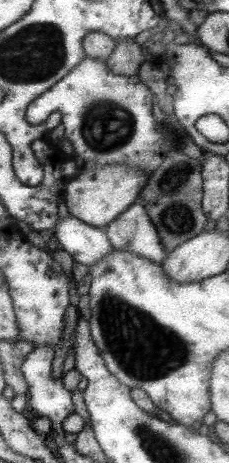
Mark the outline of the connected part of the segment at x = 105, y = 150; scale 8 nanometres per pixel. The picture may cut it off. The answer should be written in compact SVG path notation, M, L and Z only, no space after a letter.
M83 56L81 64L77 64L65 80L37 96L37 100L25 108L29 126L43 124L53 112L61 114L65 140L73 146L71 160L75 162L77 172L89 172L109 162L119 162L141 166L145 174L153 174L165 160L167 142L161 140L163 134L159 134L153 124L151 92L137 76L111 74L103 60Z

